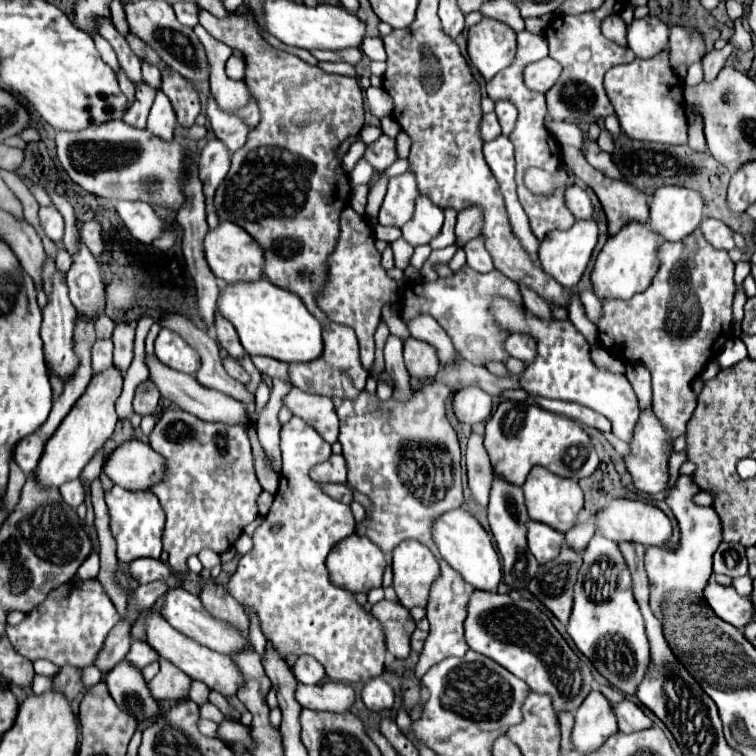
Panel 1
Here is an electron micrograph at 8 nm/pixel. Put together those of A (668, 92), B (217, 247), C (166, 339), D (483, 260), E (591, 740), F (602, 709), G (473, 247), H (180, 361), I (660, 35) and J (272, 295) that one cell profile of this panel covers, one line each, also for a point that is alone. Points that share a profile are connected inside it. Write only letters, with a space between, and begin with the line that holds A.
A
B
C H
D G
E F
I
J

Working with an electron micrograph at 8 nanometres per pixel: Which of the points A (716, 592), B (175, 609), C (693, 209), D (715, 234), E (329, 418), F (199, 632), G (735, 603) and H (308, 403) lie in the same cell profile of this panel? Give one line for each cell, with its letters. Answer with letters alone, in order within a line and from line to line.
A G
B F
C
D
E H

